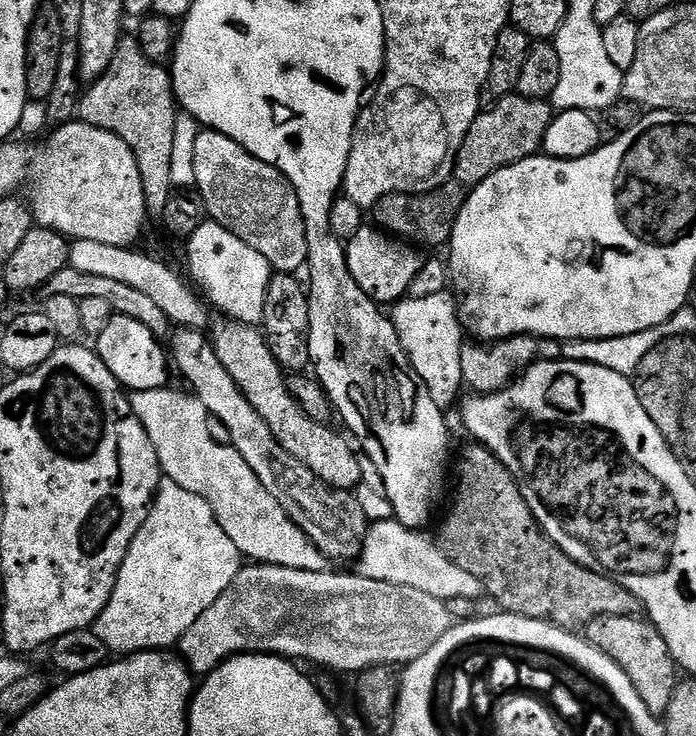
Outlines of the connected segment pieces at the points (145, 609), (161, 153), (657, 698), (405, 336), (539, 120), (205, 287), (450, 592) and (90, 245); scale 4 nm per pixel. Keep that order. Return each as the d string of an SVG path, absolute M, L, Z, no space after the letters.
M167 478L161 479L160 486L156 490L156 498L152 502L152 507L148 510L148 517L144 519L144 524L138 530L138 534L134 534L134 542L130 542L130 550L118 570L118 578L114 590L110 594L110 602L106 602L102 614L96 619L94 625L96 636L102 638L102 642L108 648L109 653L112 654L151 652L155 648L160 650L171 649L173 646L179 645L180 639L186 634L186 630L190 630L190 626L194 626L194 622L198 622L198 618L202 618L202 614L206 610L210 610L210 606L214 606L214 602L218 602L218 598L222 598L222 594L234 582L234 578L239 574L241 567L242 557L238 546L234 546L234 542L230 542L230 538L226 538L226 530L222 530L222 526L218 526L218 522L207 502L194 494L190 494L190 490L182 490L182 486L178 486L178 482Z
M121 39L118 50L114 54L114 62L97 80L87 85L86 91L78 101L78 116L90 126L98 126L102 130L110 130L110 134L118 134L130 150L134 150L134 158L138 162L138 174L142 176L144 198L148 203L148 211L152 214L163 213L166 202L174 190L170 178L170 161L174 151L174 126L178 115L176 98L172 94L172 78L164 64L155 64L142 54L139 39Z
M603 616L594 618L586 626L586 639L626 670L626 678L634 682L634 690L638 690L642 702L646 702L646 710L663 717L678 683L678 665L660 631L644 618Z
M445 290L433 294L431 298L408 296L397 300L391 305L390 319L412 369L422 378L434 402L440 408L451 409L451 404L457 403L456 395L460 388L465 387L462 378L462 350L466 343L466 333L460 323L458 304L453 293Z
M519 94L503 96L501 100L495 101L491 106L485 107L470 126L470 130L460 147L460 153L456 155L454 182L442 184L439 188L431 192L425 192L423 196L386 194L378 201L376 207L371 209L371 219L373 216L377 220L373 221L383 231L413 246L419 246L421 249L440 248L444 244L445 247L451 241L452 225L456 223L456 215L460 213L460 205L462 203L462 192L460 196L460 188L471 190L477 184L481 184L486 178L490 178L498 170L537 155L543 149L546 130L550 126L553 115L554 109L548 100L531 100Z
M208 218L186 241L188 247L188 266L192 270L195 287L206 297L213 309L221 308L223 315L230 320L253 326L263 325L266 290L270 286L274 269L254 250L246 246L226 226Z
M395 518L380 520L369 527L358 549L359 575L374 578L378 582L390 582L394 586L410 586L410 590L422 590L430 598L447 602L450 598L480 599L482 589L474 574L454 566L446 554L440 552L439 543L427 540L420 530L402 526Z
M80 239L73 241L69 247L69 267L84 274L101 275L102 278L123 282L153 299L173 325L205 331L210 324L209 309L199 293L190 284L188 286L174 269L152 256L136 251L134 248L106 246L102 242Z

